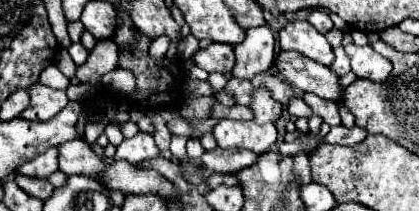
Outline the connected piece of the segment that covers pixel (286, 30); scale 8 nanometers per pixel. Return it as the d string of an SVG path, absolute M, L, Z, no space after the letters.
M293 21L287 23L279 31L279 45L283 51L299 51L301 55L321 63L333 63L333 49L325 35L321 35L309 21Z

